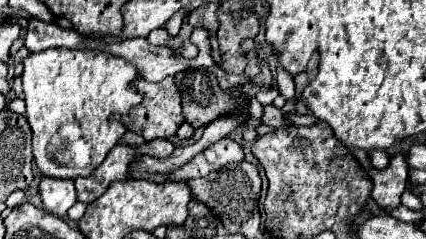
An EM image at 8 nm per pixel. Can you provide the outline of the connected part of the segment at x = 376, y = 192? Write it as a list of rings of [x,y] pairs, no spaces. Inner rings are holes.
[[[407,152],[391,158],[387,170],[371,170],[369,176],[375,182],[371,198],[383,208],[397,208],[399,198],[407,186]]]

